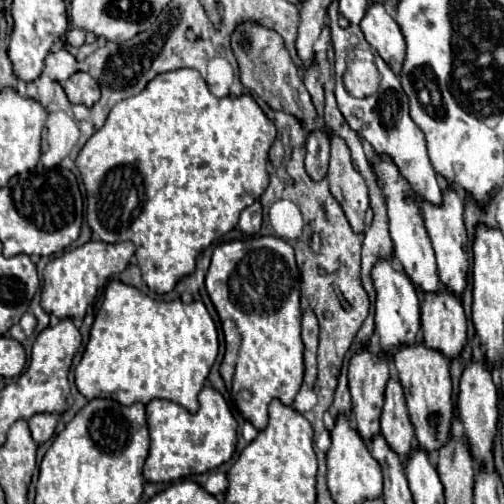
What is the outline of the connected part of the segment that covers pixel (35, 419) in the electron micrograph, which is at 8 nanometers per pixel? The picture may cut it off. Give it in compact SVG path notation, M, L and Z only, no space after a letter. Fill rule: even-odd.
M39 413L29 419L29 429L37 443L45 443L47 439L51 439L55 435L55 427L57 427L57 419L51 413Z

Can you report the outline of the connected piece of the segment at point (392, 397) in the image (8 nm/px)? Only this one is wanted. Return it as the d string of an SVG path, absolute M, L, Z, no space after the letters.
M395 377L389 379L385 391L385 407L381 413L381 435L403 461L407 461L407 455L411 455L411 451L415 451L417 447L403 389Z

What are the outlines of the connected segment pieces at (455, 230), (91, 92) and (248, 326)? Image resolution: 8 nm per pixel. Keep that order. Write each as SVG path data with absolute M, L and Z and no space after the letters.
M449 187L443 193L441 207L435 207L431 203L421 203L425 229L429 233L429 239L433 243L435 257L437 257L437 273L439 273L441 285L445 287L445 291L455 295L457 299L463 297L463 291L467 287L467 271L469 271L469 239L463 225L463 209L465 209L463 199Z
M75 73L67 79L67 83L63 83L63 89L71 103L83 103L87 107L93 107L93 103L101 97L99 85L89 73Z
M249 237L249 239L243 239L243 241L229 241L229 243L221 243L215 247L213 251L213 257L211 257L211 267L205 275L205 285L207 285L207 293L217 309L217 315L221 319L221 327L223 327L223 333L227 337L227 333L231 333L229 337L233 337L233 333L239 333L241 337L241 345L239 345L239 353L237 353L237 369L235 369L235 379L233 379L233 393L235 393L235 405L239 407L241 415L251 421L259 431L267 427L267 405L271 403L271 399L281 399L285 405L291 405L301 383L303 383L303 341L301 341L301 335L299 335L299 315L301 315L301 305L299 305L299 299L301 299L301 275L299 275L299 269L297 269L297 263L295 263L295 253L293 253L293 247L281 239L281 237Z

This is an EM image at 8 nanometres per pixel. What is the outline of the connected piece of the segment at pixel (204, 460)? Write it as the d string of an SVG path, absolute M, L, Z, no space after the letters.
M211 385L203 387L201 407L195 415L167 399L149 401L147 423L151 449L143 467L143 477L151 483L173 483L191 475L217 469L221 463L231 459L237 447L237 421L233 419L225 397Z

